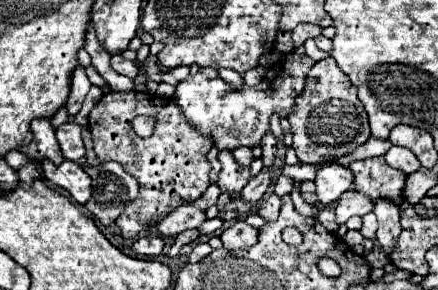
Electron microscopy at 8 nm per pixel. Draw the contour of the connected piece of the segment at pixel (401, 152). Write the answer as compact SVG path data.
M392 145L392 147L384 153L384 159L386 159L386 163L388 163L390 167L400 169L400 171L404 171L406 175L410 175L410 173L414 173L414 171L420 169L420 161L418 161L416 155L414 155L410 149L406 149L406 147Z

